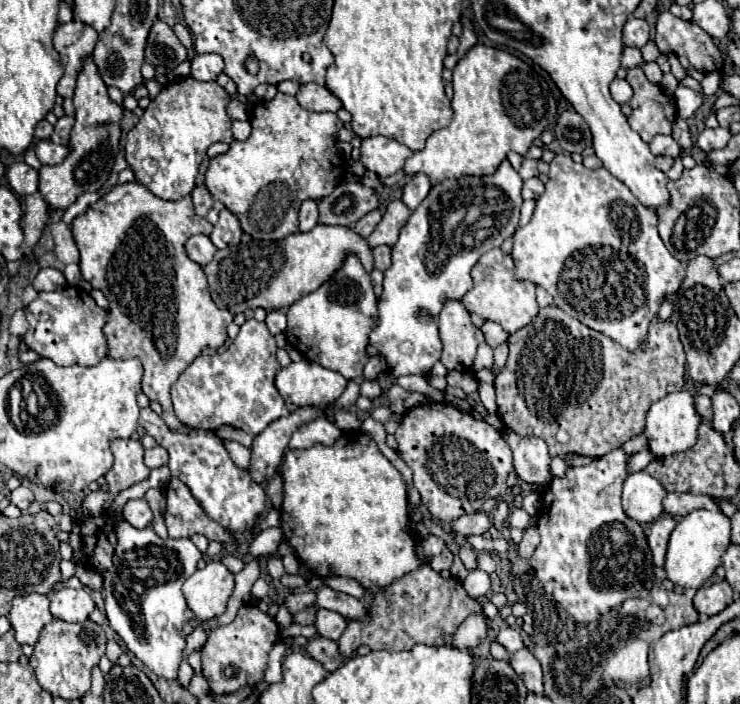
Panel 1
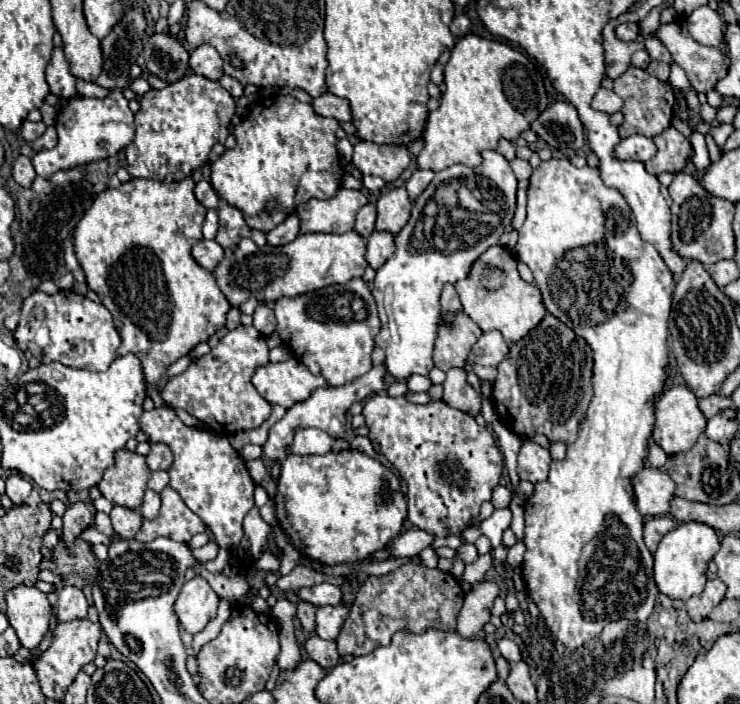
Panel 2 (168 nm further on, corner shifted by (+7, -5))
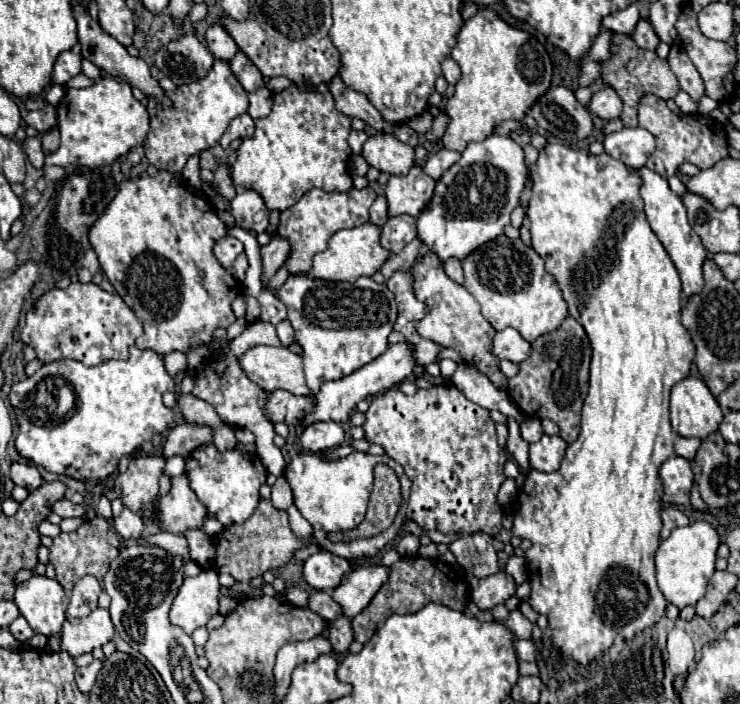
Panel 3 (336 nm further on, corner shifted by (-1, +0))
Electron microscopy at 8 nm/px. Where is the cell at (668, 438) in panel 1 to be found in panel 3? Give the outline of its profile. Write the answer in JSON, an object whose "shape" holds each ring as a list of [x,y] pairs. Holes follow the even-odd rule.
{"shape":[[[688,376],[670,390],[670,420],[680,436],[706,438],[718,430],[724,414],[702,378]]]}

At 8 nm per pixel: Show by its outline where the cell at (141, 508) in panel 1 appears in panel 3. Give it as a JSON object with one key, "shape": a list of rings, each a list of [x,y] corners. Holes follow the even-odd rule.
{"shape":[[[124,508],[124,512],[118,518],[114,518],[114,528],[124,540],[138,540],[144,530],[144,520],[132,510]]]}

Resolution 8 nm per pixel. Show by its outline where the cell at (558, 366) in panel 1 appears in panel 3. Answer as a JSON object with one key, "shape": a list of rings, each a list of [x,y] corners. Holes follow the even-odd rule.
{"shape":[[[568,316],[558,330],[544,334],[532,342],[532,354],[520,364],[520,372],[508,380],[508,394],[518,408],[530,418],[550,418],[560,426],[560,436],[566,442],[580,434],[580,410],[588,392],[590,342],[584,328]]]}

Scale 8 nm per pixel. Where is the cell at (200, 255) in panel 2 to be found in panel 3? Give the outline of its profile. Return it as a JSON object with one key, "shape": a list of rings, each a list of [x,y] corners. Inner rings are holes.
{"shape":[[[224,236],[222,240],[218,240],[216,242],[216,246],[214,246],[214,254],[216,254],[216,258],[218,258],[218,262],[228,270],[228,268],[232,268],[232,264],[234,264],[234,260],[236,260],[236,256],[238,254],[242,254],[244,252],[244,246],[242,246],[242,242],[240,240],[236,240],[236,238],[232,238],[232,236]]]}

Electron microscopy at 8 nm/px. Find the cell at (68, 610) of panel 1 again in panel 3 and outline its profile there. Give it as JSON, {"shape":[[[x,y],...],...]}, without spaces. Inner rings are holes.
{"shape":[[[94,576],[80,578],[70,596],[68,616],[80,616],[80,618],[88,616],[92,610],[98,608],[100,592],[102,592],[102,586]]]}

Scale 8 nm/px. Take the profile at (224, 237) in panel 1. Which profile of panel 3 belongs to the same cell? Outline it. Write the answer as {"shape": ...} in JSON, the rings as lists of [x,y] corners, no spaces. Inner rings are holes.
{"shape":[[[240,190],[234,198],[232,198],[232,216],[236,220],[236,226],[244,228],[244,230],[256,230],[260,224],[256,222],[258,212],[262,210],[262,232],[266,232],[268,224],[270,224],[270,210],[266,208],[262,196],[254,190]]]}

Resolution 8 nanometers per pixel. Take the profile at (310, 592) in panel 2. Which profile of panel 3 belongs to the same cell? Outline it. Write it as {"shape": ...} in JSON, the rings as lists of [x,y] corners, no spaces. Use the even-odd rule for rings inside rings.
{"shape":[[[320,552],[304,562],[304,580],[308,582],[310,588],[334,590],[348,570],[350,570],[348,560],[330,552]]]}

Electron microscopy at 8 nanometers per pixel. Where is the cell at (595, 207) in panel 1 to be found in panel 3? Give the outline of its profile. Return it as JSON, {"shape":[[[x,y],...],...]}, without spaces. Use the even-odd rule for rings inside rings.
{"shape":[[[546,144],[540,150],[538,160],[532,166],[530,172],[532,178],[532,202],[530,202],[530,232],[532,232],[532,248],[546,260],[546,270],[556,278],[558,286],[562,288],[564,300],[568,302],[570,316],[576,318],[584,328],[590,338],[592,346],[592,364],[590,364],[590,388],[588,396],[584,400],[582,408],[582,430],[576,442],[568,444],[566,456],[562,460],[562,466],[558,472],[546,474],[538,470],[530,470],[526,476],[526,482],[522,486],[522,492],[518,496],[516,512],[514,512],[514,526],[508,530],[508,536],[520,536],[528,538],[532,546],[526,550],[526,560],[530,570],[530,582],[538,580],[540,586],[532,586],[532,594],[528,602],[538,614],[544,614],[548,618],[550,630],[552,630],[552,642],[570,658],[574,658],[578,664],[590,664],[596,658],[600,658],[612,644],[616,636],[622,636],[624,640],[632,640],[638,632],[642,632],[648,626],[654,626],[666,610],[666,598],[656,586],[656,572],[654,572],[654,552],[660,546],[660,510],[662,510],[662,484],[660,484],[660,466],[664,460],[674,456],[674,442],[676,442],[676,432],[672,432],[670,426],[670,414],[668,414],[668,404],[670,404],[670,388],[680,382],[682,378],[688,376],[688,370],[692,366],[694,358],[694,344],[692,338],[688,336],[688,330],[680,322],[680,298],[682,298],[682,286],[678,278],[678,270],[674,262],[670,260],[668,252],[652,232],[646,214],[644,214],[644,204],[640,198],[640,174],[634,168],[628,168],[624,162],[608,156],[606,152],[600,156],[590,154],[588,150],[572,150],[562,144]]]}

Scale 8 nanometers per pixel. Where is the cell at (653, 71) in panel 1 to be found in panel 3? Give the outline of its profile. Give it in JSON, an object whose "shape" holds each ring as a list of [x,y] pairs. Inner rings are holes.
{"shape":[[[646,18],[638,20],[632,38],[640,48],[646,48],[646,50],[656,50],[658,42],[660,42],[654,28],[652,28],[652,24],[650,24],[650,20],[646,20]]]}

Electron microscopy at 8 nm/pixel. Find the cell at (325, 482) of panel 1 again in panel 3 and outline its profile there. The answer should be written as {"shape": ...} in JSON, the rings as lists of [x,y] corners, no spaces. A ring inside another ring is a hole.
{"shape":[[[302,452],[298,454],[286,470],[286,478],[288,484],[292,486],[294,492],[294,504],[298,506],[298,510],[302,512],[302,516],[312,524],[314,528],[314,538],[318,540],[318,544],[326,550],[332,552],[340,558],[346,560],[358,560],[358,558],[372,558],[376,556],[380,550],[386,548],[388,542],[392,542],[398,536],[400,524],[406,520],[406,506],[408,506],[408,494],[410,494],[410,480],[406,478],[402,466],[392,460],[390,456],[370,456],[366,452],[352,452],[350,456],[336,460],[336,462],[324,462],[320,458],[320,454],[308,454]],[[376,464],[386,464],[390,466],[398,480],[400,480],[400,490],[402,490],[402,502],[400,502],[400,510],[396,514],[396,520],[392,522],[390,528],[386,528],[384,532],[380,532],[378,536],[372,538],[364,538],[364,540],[350,540],[350,542],[330,542],[328,534],[330,532],[344,532],[344,530],[352,530],[356,528],[364,516],[366,516],[366,508],[368,508],[368,498],[372,494],[372,480],[374,480],[374,466]]]}

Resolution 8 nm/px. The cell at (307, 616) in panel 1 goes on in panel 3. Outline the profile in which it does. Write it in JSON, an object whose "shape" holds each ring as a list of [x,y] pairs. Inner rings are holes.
{"shape":[[[312,590],[310,592],[310,604],[308,604],[310,610],[314,610],[316,614],[320,614],[322,618],[326,618],[328,622],[336,620],[338,616],[342,616],[342,608],[338,602],[332,600],[330,592],[324,592],[324,590]]]}

